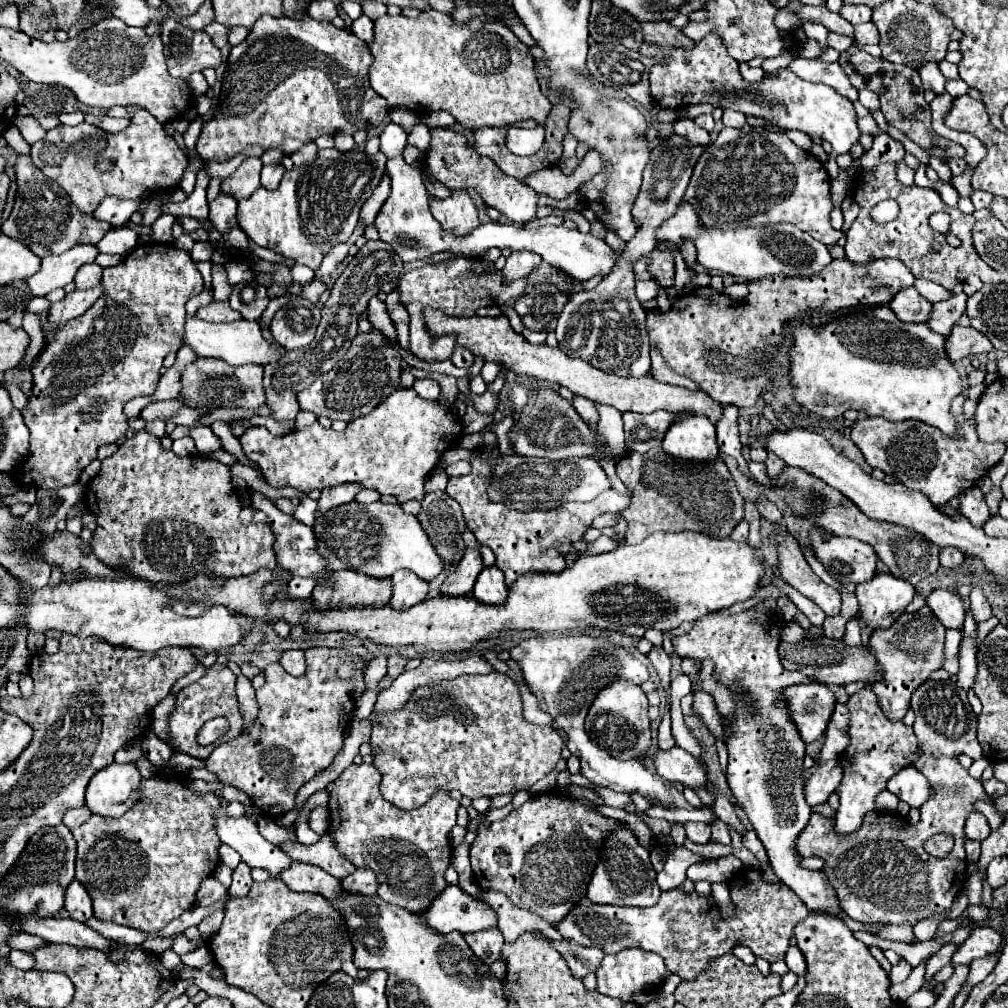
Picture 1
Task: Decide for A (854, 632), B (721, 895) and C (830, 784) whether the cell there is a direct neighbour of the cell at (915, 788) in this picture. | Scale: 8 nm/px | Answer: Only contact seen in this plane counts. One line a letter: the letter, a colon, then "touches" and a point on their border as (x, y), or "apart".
A: apart
B: apart
C: apart

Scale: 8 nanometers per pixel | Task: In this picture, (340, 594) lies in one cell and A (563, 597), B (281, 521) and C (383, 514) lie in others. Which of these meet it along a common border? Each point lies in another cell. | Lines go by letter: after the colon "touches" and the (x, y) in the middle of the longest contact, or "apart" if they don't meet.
A: touches (348, 605)
B: touches (327, 579)
C: touches (362, 573)

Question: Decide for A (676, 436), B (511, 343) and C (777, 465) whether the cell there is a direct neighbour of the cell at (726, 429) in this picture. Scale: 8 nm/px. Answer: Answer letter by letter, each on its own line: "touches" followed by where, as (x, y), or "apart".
A: touches (716, 439)
B: touches (721, 415)
C: apart

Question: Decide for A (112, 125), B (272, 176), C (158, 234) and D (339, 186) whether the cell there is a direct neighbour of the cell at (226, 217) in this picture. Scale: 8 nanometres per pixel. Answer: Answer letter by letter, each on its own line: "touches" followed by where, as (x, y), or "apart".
A: apart
B: apart
C: apart
D: touches (236, 214)

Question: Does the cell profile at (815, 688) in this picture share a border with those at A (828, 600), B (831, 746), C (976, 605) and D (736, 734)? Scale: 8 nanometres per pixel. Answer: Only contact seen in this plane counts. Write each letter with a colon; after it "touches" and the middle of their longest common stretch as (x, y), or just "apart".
A: apart
B: touches (829, 719)
C: apart
D: touches (789, 710)

